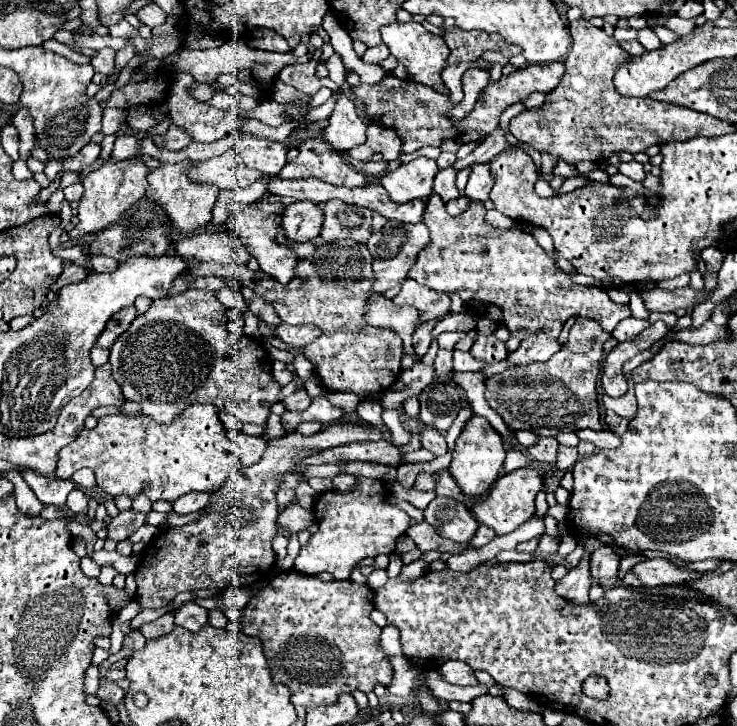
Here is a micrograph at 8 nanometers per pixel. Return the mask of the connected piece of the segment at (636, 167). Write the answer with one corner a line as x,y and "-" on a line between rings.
632,160
632,162
622,162
618,170
620,170
620,174
626,174
628,178
632,178
632,180
636,180
636,182
644,182
644,178
646,178
644,166
642,166
640,162
636,162
636,160

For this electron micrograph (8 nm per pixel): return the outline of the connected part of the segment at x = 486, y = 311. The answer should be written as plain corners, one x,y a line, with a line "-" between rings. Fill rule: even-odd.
432,194
428,198
428,204
426,204
424,222
426,222
426,226
430,230
432,242
430,242
428,250
422,250
418,254
418,260
410,268
408,276
420,280
422,284
432,286
434,290
448,292
448,294
450,292
460,294
462,300
470,308
474,308
478,314
484,314
484,316
492,318
496,324
508,326
512,332
518,332
518,330
536,332
536,330
542,328
542,330
546,330
548,334
552,334
556,338
560,334
564,322
570,316
592,318
592,320
600,322
600,326
604,330
612,332
620,320
624,320
624,318
628,318
632,314
628,304
612,302
608,298
606,290
574,284
568,272
554,266
552,258
538,246
538,242
536,242
532,234
518,230
518,228
498,230
498,228
490,226
486,222
486,208
484,208
482,202
472,202
468,206
468,210
462,212
460,216
450,216
446,212
446,206
440,200
440,196
-
452,242
498,242
498,244
452,244

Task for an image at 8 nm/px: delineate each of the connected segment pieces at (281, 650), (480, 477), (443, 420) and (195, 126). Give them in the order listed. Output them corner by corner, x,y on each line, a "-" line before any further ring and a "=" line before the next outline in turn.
286,570
286,572
280,572
268,586
264,586
248,604
246,608
242,610
242,628
248,636
256,636
262,640
264,644
264,650
266,650
266,658
268,658
268,666
272,670
272,676
276,678
276,682
284,682
286,686
290,686
292,690
292,704
294,706
304,706
304,708
310,708
310,706
320,706
320,704
332,704
336,702
336,696
340,692
352,692
354,688
362,690
362,692
368,692
374,688
374,684
384,684
388,686
390,680
392,680
392,666
386,658
384,652
380,652
376,648
376,642
380,640
380,628
370,620
370,612
374,610
374,592
370,586
360,586
352,580
334,580
334,582
322,582
318,576
308,576
308,574
300,574
298,570
=
472,416
464,430
460,432
458,440
456,440
456,448
452,452
452,464
450,464
450,474
454,476
454,480
458,482
458,486
462,488
464,494
468,496
480,496
484,494
490,484
500,476
502,470
502,462
504,462
506,450
502,444
502,436
490,426
490,422
484,416
=
432,382
422,390
420,398
420,420
438,430
448,430
460,408
460,390
454,382
440,384
=
182,72
171,87
168,104
174,125
186,130
194,142
214,142
240,128
242,118
190,98
188,90
192,82
194,78

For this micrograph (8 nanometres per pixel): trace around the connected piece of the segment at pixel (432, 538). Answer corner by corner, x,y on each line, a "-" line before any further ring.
420,522
420,524
410,526
406,534
416,542
416,546
422,552
438,550
440,554
462,554
462,552
474,548
474,546
470,546
466,542
454,542
454,540
448,540
448,538
440,536
428,522

